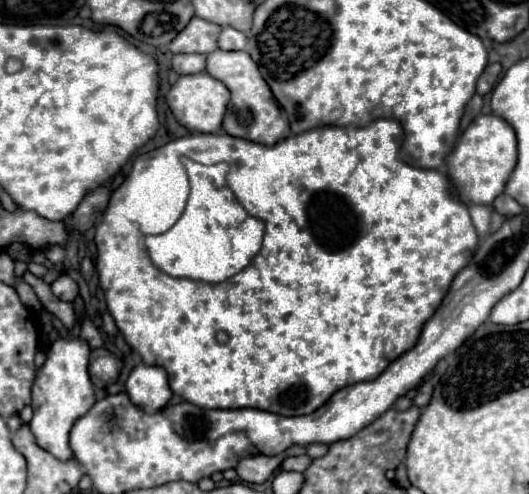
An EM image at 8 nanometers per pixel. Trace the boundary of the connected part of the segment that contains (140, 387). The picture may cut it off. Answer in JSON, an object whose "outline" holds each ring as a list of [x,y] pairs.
{"outline":[[[138,365],[132,369],[126,381],[126,393],[144,413],[160,411],[172,397],[166,371],[152,365]]]}

